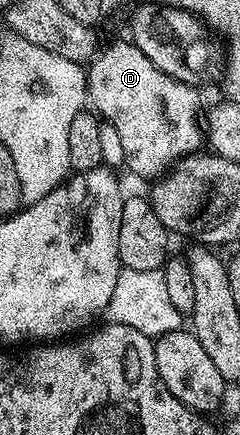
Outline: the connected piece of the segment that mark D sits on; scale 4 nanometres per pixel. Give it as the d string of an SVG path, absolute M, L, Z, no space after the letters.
M127 39L112 44L101 51L87 65L88 100L97 117L109 120L118 130L118 142L124 155L124 164L136 176L152 176L160 178L173 166L179 165L185 158L197 155L202 144L202 112L200 116L200 100L196 97L196 88L184 84L180 80L170 78L170 74L162 74L138 46Z

